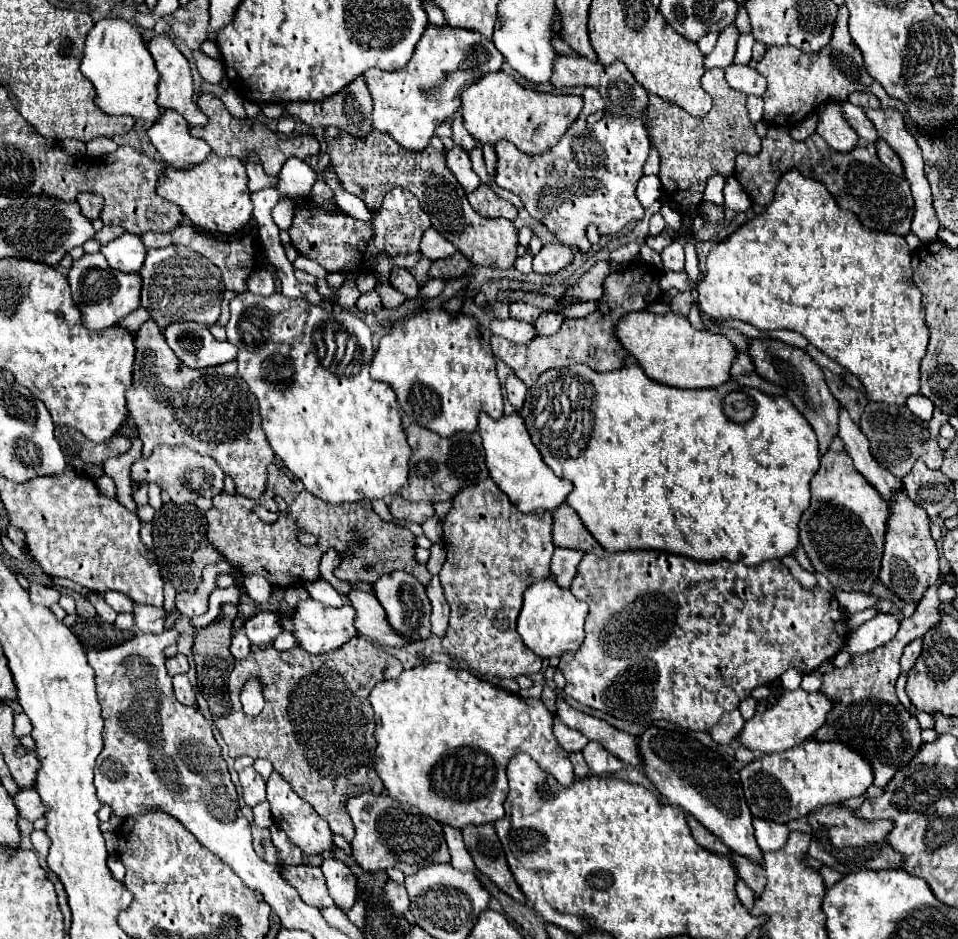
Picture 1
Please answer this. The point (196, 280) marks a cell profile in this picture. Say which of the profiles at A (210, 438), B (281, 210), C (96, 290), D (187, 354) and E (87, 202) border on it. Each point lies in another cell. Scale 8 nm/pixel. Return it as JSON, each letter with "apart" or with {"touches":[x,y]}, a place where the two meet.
{"A":{"touches":[156,323]},"B":"apart","C":{"touches":[140,288]},"D":{"touches":[187,321]},"E":"apart"}

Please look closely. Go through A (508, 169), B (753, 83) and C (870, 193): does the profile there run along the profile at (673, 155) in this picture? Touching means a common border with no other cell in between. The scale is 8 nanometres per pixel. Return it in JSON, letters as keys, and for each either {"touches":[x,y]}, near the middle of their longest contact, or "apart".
{"A":{"touches":[646,132]},"B":{"touches":[730,85]},"C":{"touches":[746,153]}}

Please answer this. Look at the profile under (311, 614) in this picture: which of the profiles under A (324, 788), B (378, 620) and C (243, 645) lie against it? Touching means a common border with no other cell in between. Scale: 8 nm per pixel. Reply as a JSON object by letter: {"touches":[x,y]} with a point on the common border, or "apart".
{"A":{"touches":[324,651]},"B":{"touches":[354,615]},"C":"apart"}

